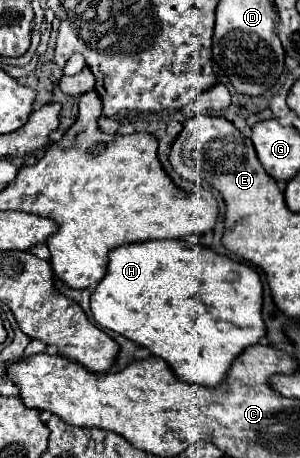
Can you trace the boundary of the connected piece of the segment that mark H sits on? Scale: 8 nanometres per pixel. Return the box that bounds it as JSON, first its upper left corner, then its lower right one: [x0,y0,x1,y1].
[91,239,265,387]

